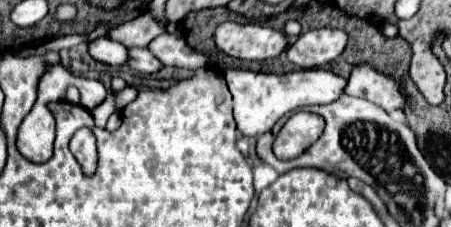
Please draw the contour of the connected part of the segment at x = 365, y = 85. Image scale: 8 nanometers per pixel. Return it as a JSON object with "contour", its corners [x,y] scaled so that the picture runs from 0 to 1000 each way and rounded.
{"contour":[[[787,291],[769,379],[761,396],[761,414],[769,423],[796,423],[823,449],[840,449],[854,485],[880,485],[880,370],[871,344],[836,317],[836,308],[818,308],[814,352],[805,352],[805,300]]]}

